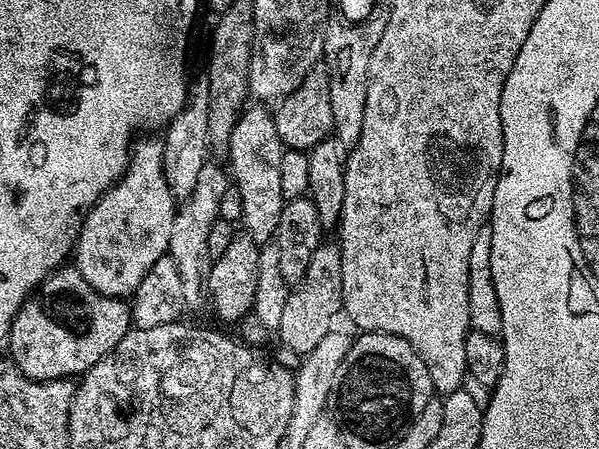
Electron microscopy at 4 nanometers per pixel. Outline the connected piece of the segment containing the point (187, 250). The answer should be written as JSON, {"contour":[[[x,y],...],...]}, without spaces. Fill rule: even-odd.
{"contour":[[[207,161],[199,172],[199,181],[195,181],[195,189],[191,189],[191,197],[180,200],[177,216],[171,225],[168,254],[179,269],[179,278],[183,285],[183,301],[190,312],[206,306],[209,297],[209,270],[214,258],[208,253],[208,237],[211,227],[220,218],[219,205],[223,193],[231,184],[226,168],[214,161]]]}

